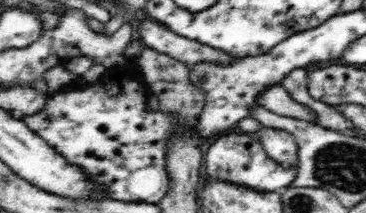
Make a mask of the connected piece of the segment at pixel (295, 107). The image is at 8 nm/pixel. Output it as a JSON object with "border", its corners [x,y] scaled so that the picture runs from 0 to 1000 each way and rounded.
{"border":[[[746,394],[740,413],[708,455],[710,488],[743,531],[784,554],[828,559],[863,582],[863,531],[833,488],[822,488],[795,455],[768,394]]]}

